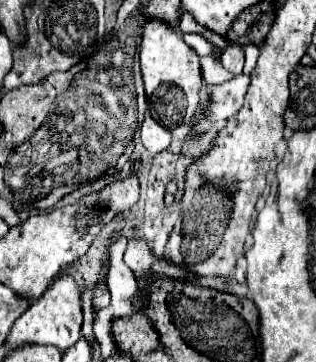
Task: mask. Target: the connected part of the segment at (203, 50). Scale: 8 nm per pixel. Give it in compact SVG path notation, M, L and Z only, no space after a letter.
M186 33L186 35L184 35L184 41L186 41L200 57L210 55L212 49L214 49L214 45L212 45L210 41L206 41L202 35L196 35L196 33Z

